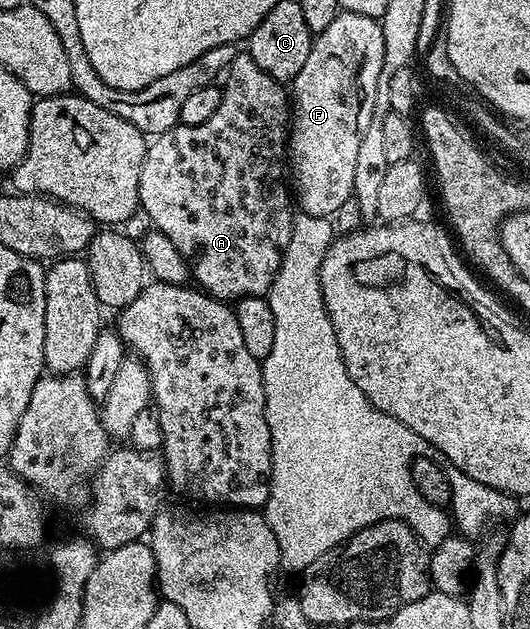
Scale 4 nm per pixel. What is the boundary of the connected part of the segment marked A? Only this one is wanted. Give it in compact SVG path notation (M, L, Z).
M238 54L234 58L231 68L226 73L226 81L228 85L223 85L222 88L222 102L218 102L218 110L214 110L213 116L211 116L207 122L202 122L202 126L186 126L185 124L177 124L176 127L172 128L169 132L163 132L161 136L155 137L148 145L148 153L144 156L142 162L142 174L140 175L140 207L146 210L146 214L150 214L152 219L152 227L160 231L166 237L170 238L171 242L176 247L177 251L184 256L185 260L191 267L191 275L194 277L195 283L199 285L203 291L207 292L209 296L216 297L217 300L225 302L237 302L246 296L263 297L267 293L269 286L274 282L274 278L278 274L280 269L280 263L284 257L284 248L290 242L290 234L292 233L292 222L294 219L294 211L292 212L292 206L294 210L294 200L290 195L290 184L286 179L286 145L289 143L289 129L290 129L290 96L286 91L284 93L285 85L281 81L276 80L270 74L266 74L266 70L262 70L258 66L258 62L254 62L254 58L247 54Z

